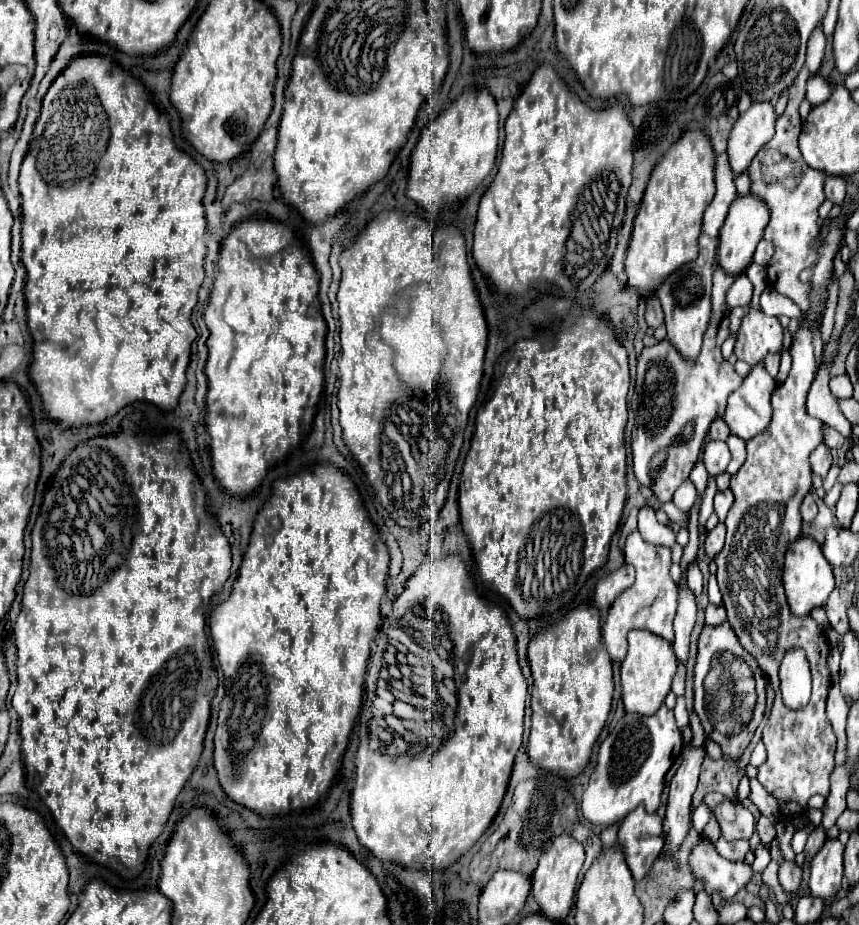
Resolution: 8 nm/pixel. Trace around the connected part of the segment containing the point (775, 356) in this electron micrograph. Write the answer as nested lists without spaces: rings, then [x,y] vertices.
[[[780,350],[774,353],[769,353],[765,358],[766,370],[768,370],[768,373],[774,378],[777,376],[779,371],[780,359],[781,359]]]

